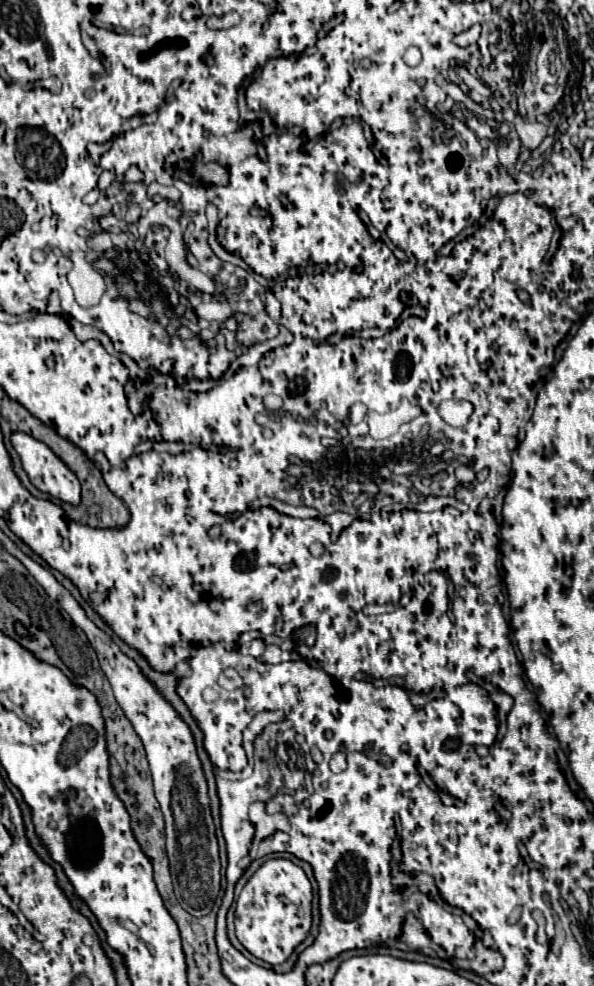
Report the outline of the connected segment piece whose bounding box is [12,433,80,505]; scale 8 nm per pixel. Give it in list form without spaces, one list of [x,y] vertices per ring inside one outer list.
[[[14,433],[12,445],[18,451],[22,467],[36,489],[72,505],[80,501],[78,477],[44,443],[26,433]]]

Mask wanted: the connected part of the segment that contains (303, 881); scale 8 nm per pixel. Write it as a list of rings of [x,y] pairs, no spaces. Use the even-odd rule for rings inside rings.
[[[268,859],[244,885],[236,900],[235,933],[238,941],[258,959],[280,965],[310,935],[312,927],[312,885],[306,873],[286,861]]]

